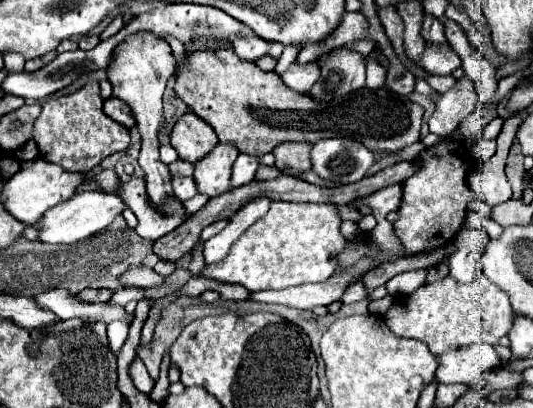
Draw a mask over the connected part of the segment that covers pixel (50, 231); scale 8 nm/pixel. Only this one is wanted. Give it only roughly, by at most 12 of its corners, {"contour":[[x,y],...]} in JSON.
{"contour":[[81,191],[29,227],[43,243],[77,243],[105,229],[125,203]]}

